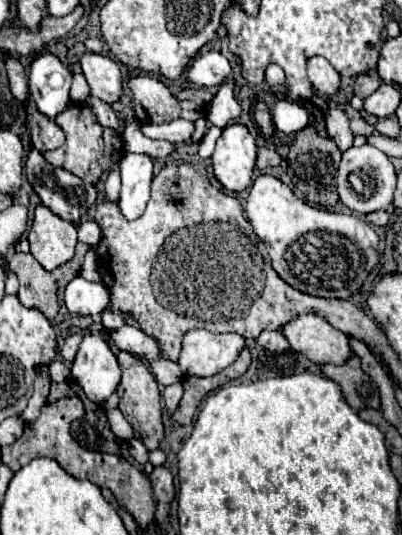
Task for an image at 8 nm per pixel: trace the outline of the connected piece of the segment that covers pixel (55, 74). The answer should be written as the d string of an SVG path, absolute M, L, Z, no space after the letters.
M42 54L30 62L28 68L30 96L36 108L48 116L56 118L70 104L70 82L72 72L54 54Z

